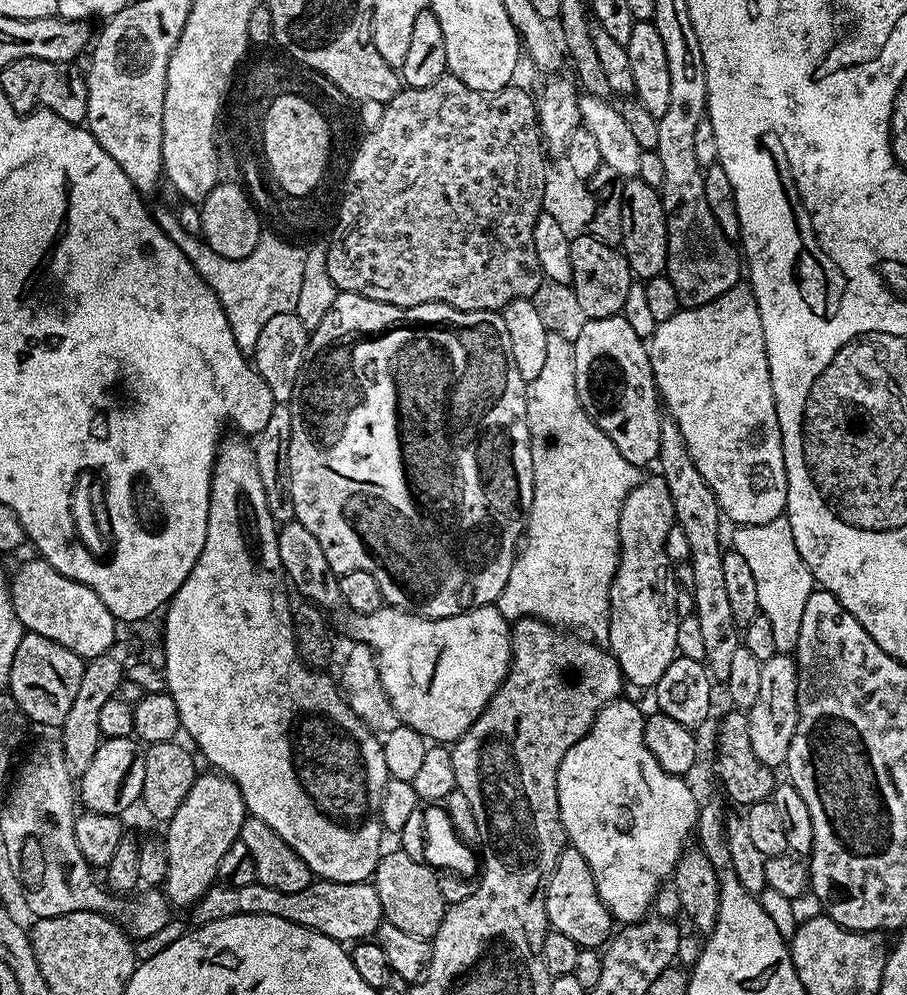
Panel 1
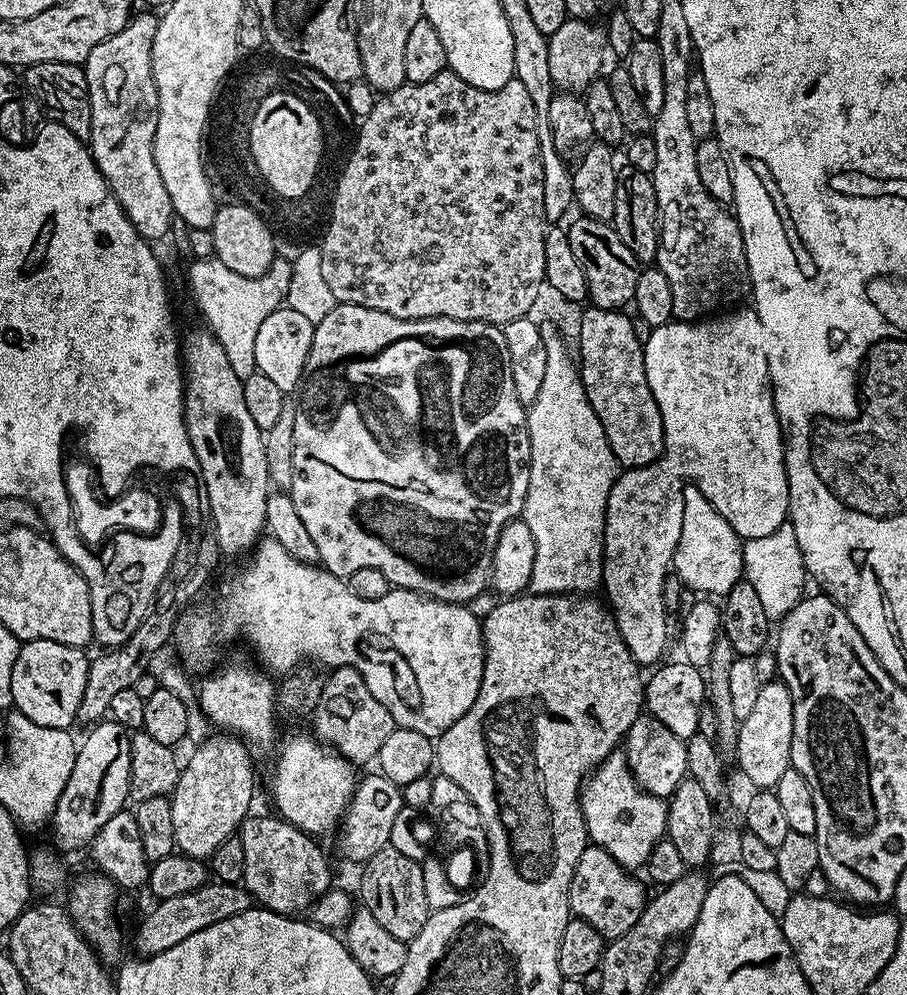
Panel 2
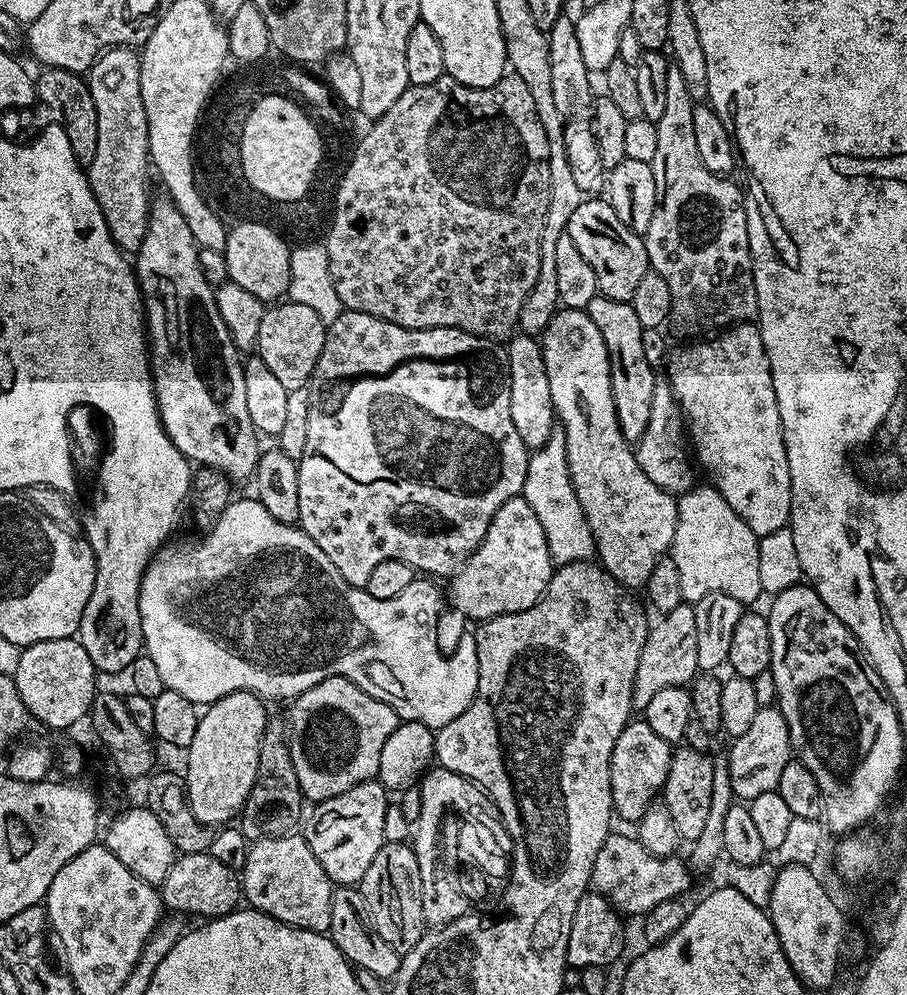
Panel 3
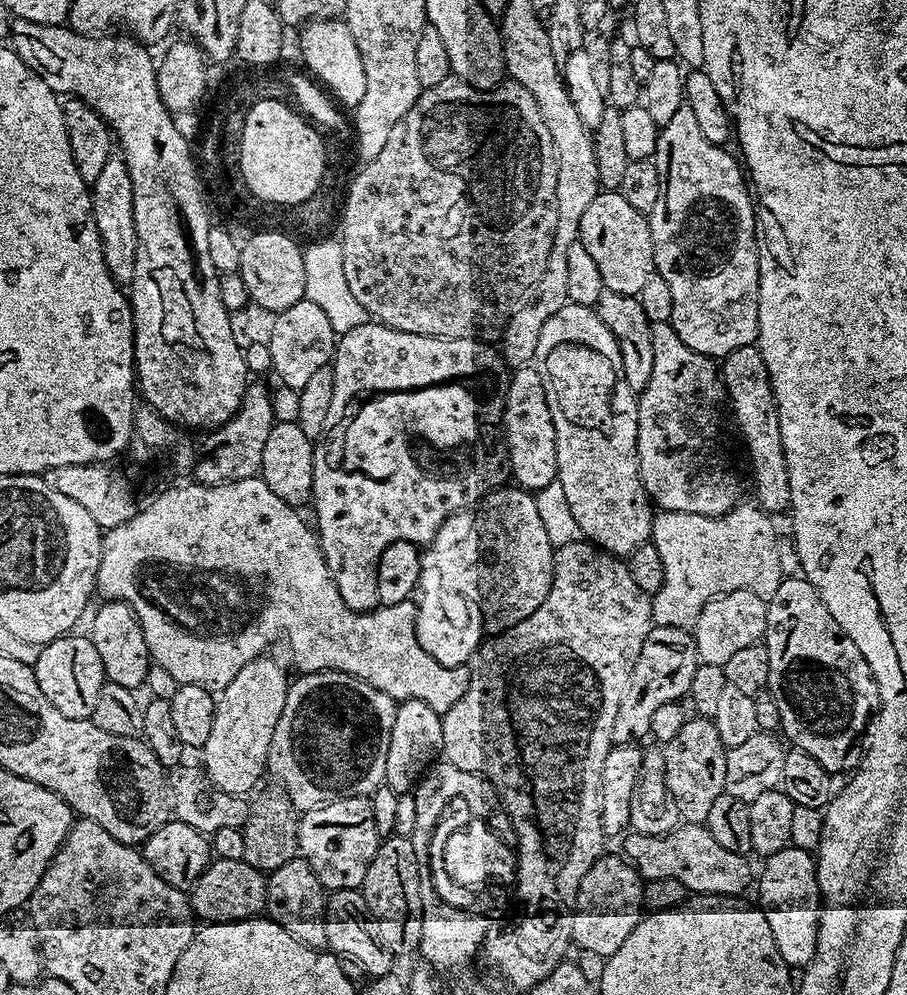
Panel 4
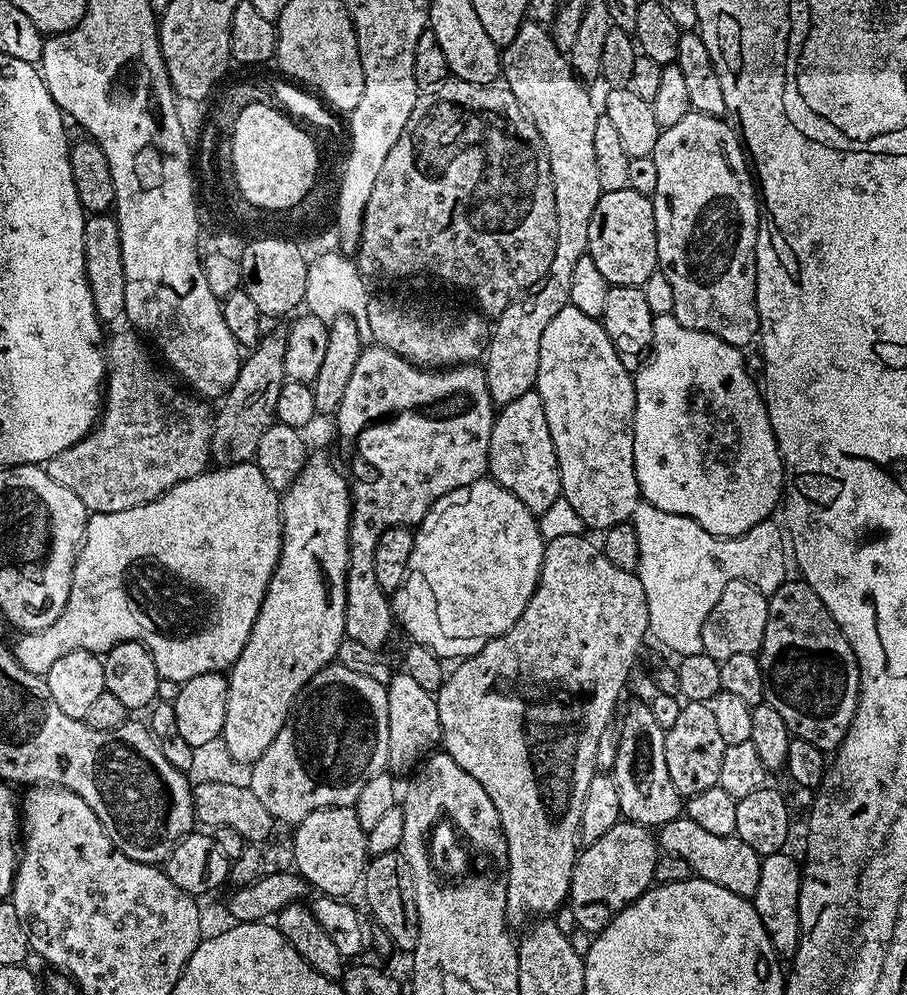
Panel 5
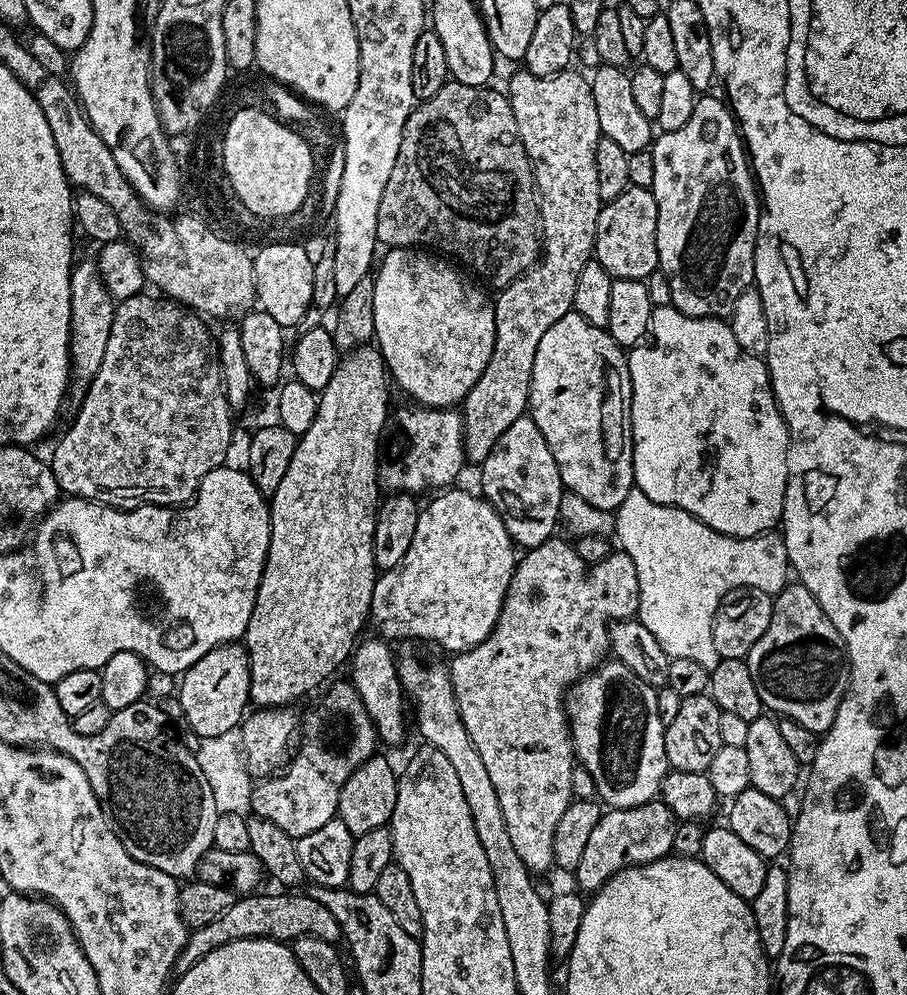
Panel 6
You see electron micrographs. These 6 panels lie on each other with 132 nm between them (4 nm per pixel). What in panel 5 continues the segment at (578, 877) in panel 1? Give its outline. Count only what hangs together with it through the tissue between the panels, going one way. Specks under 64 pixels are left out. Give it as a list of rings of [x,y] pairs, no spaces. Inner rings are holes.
[[[681,814],[675,820],[660,825],[658,843],[667,855],[686,858],[686,862],[690,862],[693,873],[699,879],[714,882],[739,896],[755,897],[762,857],[750,850],[750,846],[746,846],[746,842],[736,836],[710,834],[710,830],[705,830],[703,826],[698,826],[698,822]]]

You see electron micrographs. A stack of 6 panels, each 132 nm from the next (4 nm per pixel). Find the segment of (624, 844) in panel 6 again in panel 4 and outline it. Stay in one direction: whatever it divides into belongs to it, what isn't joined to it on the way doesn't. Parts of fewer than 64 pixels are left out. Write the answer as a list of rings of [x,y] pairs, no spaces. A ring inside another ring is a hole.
[[[601,855],[586,870],[586,878],[578,886],[576,911],[572,914],[572,944],[579,951],[590,950],[610,957],[638,926],[644,908],[644,880],[623,855]]]

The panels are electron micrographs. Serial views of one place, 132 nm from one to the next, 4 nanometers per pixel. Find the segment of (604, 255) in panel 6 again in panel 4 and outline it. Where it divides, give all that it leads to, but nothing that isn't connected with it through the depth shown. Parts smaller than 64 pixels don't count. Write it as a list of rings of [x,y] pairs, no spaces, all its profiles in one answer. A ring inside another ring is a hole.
[[[604,190],[586,206],[586,214],[582,214],[580,223],[579,243],[586,246],[590,258],[598,265],[598,271],[602,274],[602,282],[605,289],[627,296],[639,296],[642,285],[654,275],[656,268],[654,262],[654,242],[651,240],[651,230],[648,225],[649,217],[643,212],[634,210],[626,198],[622,198],[619,190]]]

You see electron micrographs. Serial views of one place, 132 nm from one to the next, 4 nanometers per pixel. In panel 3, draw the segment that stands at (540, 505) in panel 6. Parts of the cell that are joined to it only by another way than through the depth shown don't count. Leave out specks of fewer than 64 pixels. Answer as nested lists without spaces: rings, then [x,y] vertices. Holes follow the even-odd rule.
[[[516,334],[512,341],[507,341],[508,369],[510,370],[510,419],[514,421],[514,430],[522,437],[522,442],[530,450],[541,448],[550,438],[557,425],[554,402],[550,398],[550,378],[546,378],[543,343],[535,336]]]

